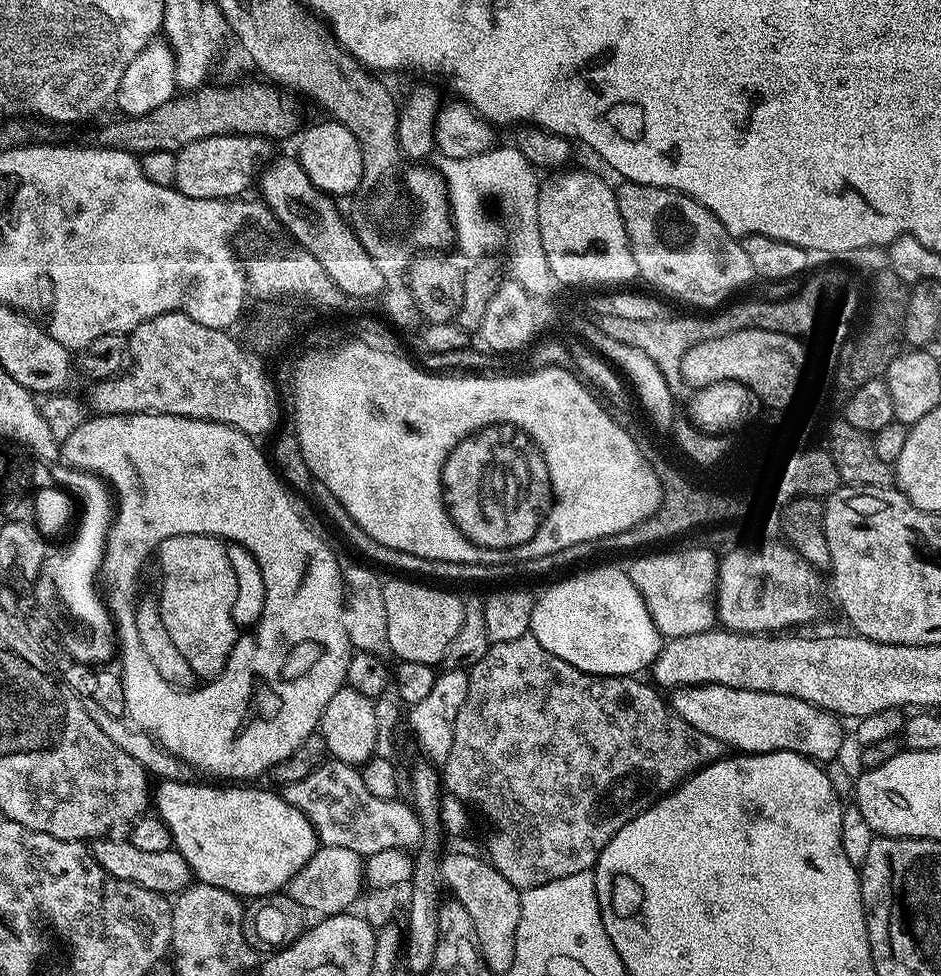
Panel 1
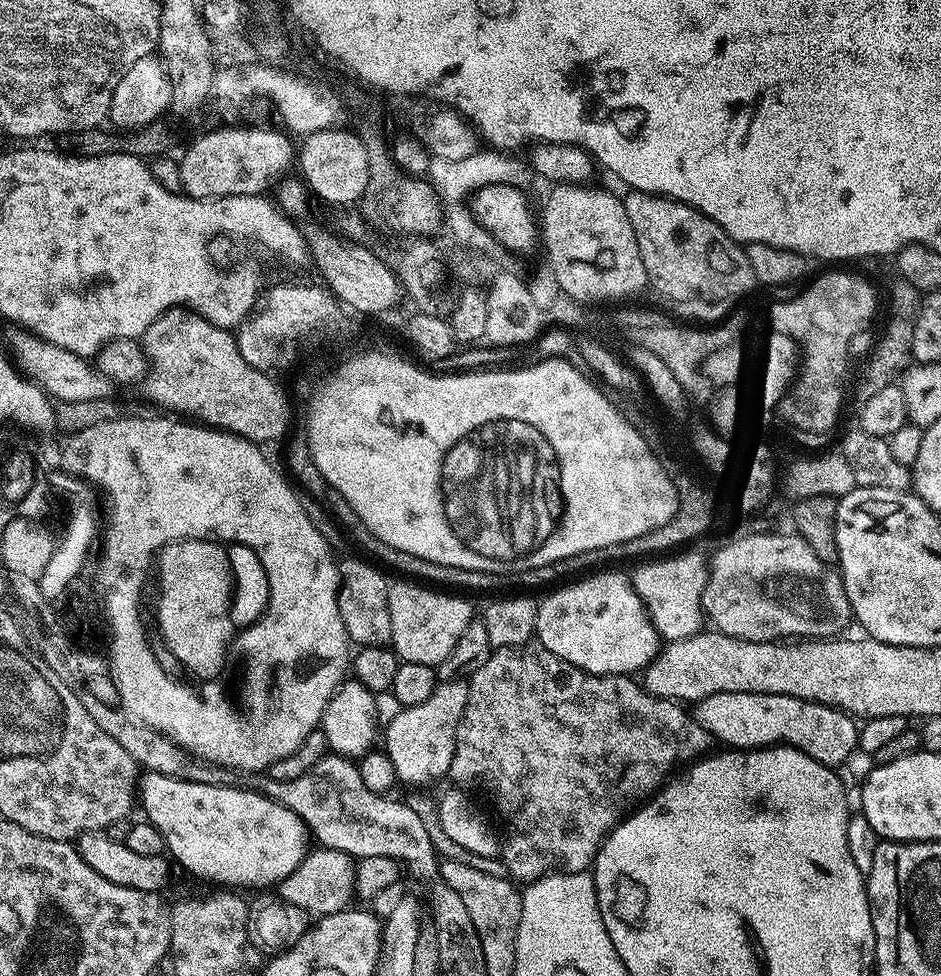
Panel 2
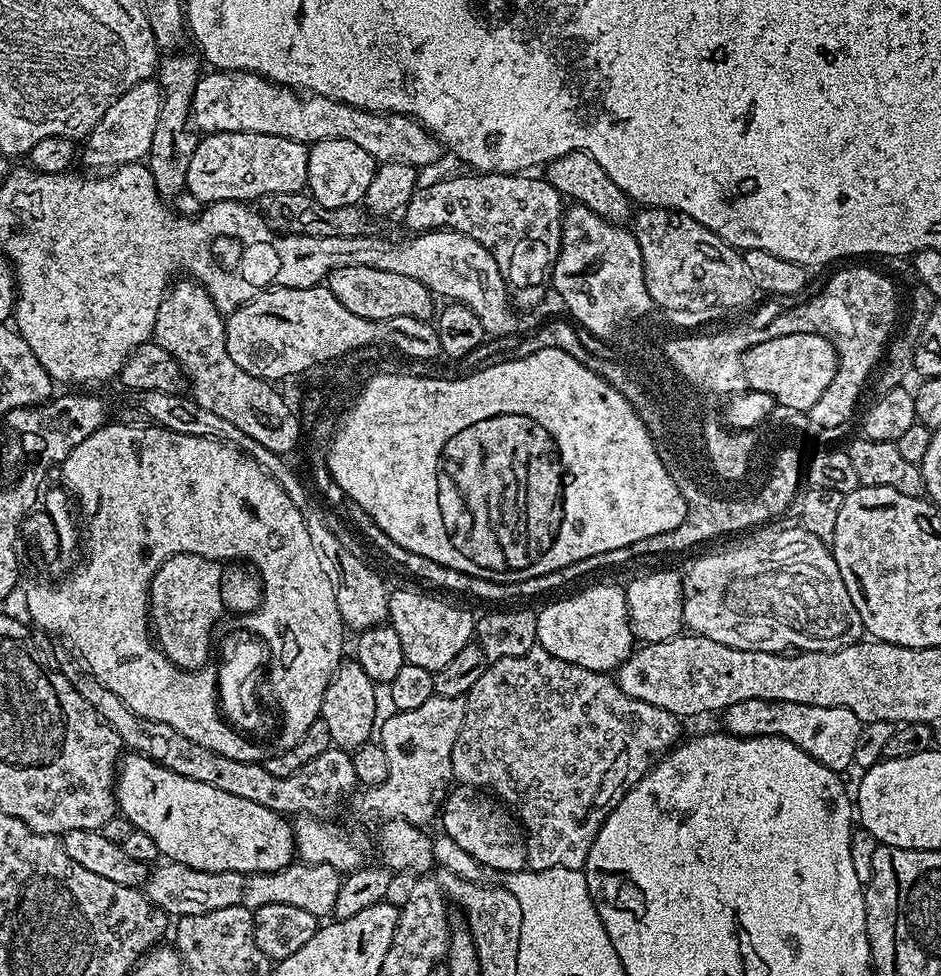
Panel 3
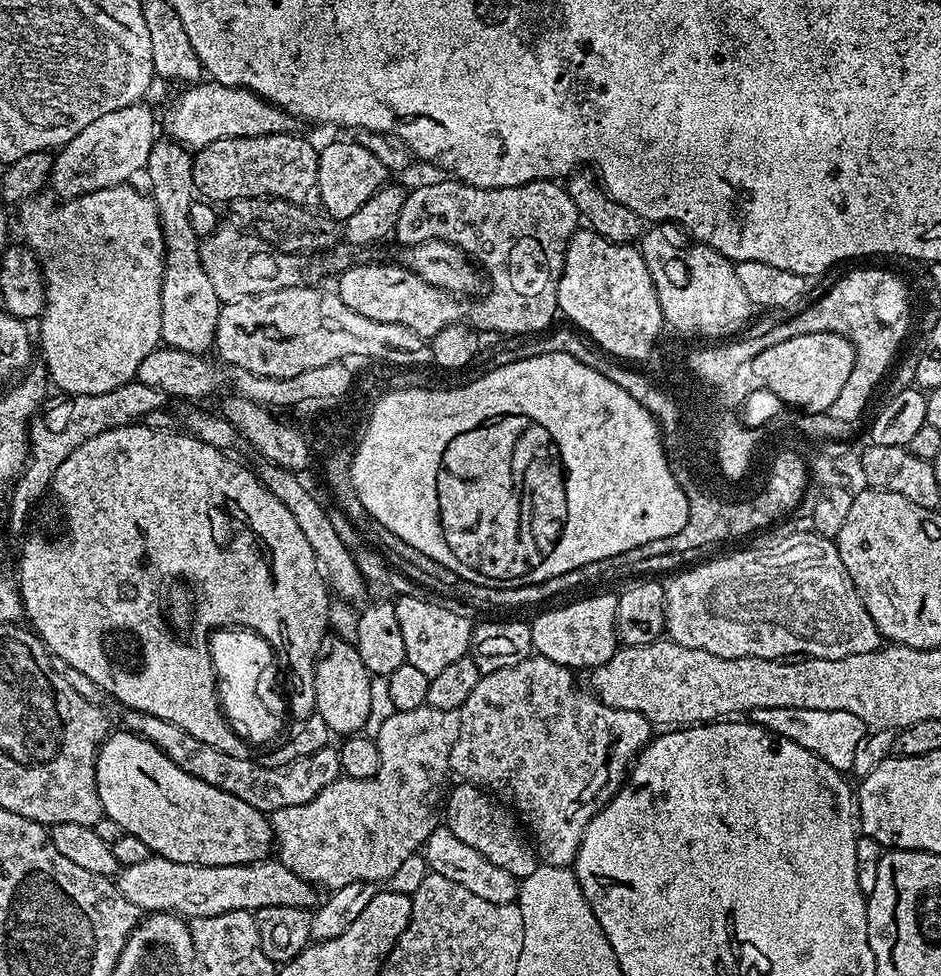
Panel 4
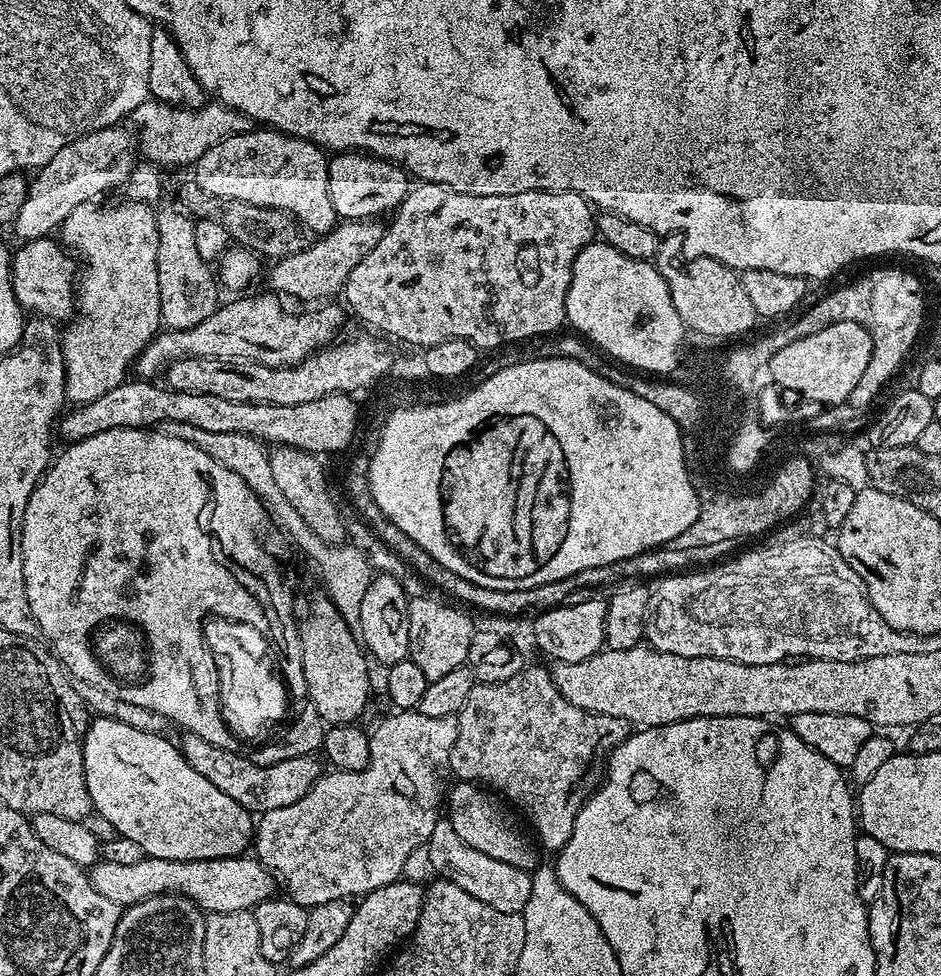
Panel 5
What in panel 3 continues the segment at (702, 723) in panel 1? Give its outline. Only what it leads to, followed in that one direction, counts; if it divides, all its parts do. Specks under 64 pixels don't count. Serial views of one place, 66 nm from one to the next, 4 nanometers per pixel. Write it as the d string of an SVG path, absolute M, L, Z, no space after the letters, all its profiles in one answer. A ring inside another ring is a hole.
M750 698L724 709L722 719L723 731L732 736L777 736L789 740L810 754L810 758L822 762L837 774L843 773L843 768L853 767L855 747L862 727L861 720L842 706L806 706L802 702L778 702L762 698Z

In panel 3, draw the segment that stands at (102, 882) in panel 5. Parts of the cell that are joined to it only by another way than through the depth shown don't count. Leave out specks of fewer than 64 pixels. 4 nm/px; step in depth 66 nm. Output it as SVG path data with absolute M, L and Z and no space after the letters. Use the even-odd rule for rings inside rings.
M172 861L159 863L156 867L151 869L145 880L145 896L149 903L174 918L210 913L229 906L242 906L256 911L275 903L301 907L318 918L326 918L331 915L337 901L342 879L341 873L329 864L303 862L293 862L280 871L272 872L198 871Z

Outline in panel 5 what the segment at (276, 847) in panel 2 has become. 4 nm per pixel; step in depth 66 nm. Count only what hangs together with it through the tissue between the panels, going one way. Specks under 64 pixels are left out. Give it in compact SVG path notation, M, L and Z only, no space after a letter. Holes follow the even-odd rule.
M104 716L89 723L88 731L84 733L84 773L95 815L106 818L118 836L138 842L145 857L210 860L247 853L254 840L253 813L238 806L234 798L226 798L218 786L206 782L206 778L186 762L179 747L167 738L164 734L134 730Z

